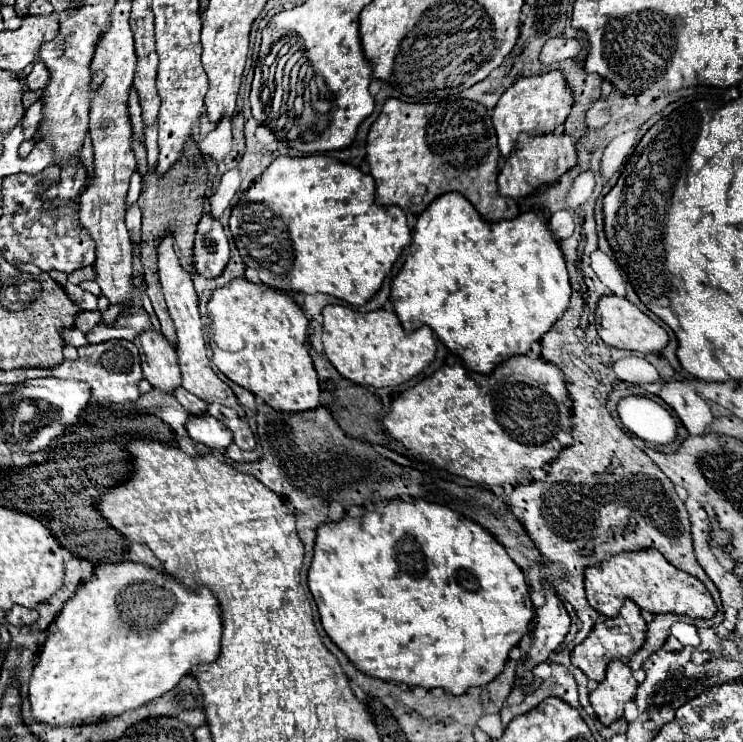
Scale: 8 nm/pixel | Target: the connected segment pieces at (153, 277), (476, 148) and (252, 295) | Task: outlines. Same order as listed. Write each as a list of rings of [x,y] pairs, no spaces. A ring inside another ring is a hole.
[[[189,139],[185,143],[183,155],[179,157],[179,161],[163,175],[157,173],[147,173],[143,177],[143,189],[141,189],[141,197],[139,197],[139,207],[143,211],[143,241],[141,241],[141,263],[143,263],[143,273],[145,273],[145,281],[147,281],[147,295],[153,303],[155,315],[161,321],[161,333],[167,337],[167,341],[171,345],[177,345],[177,335],[175,335],[175,325],[167,313],[165,301],[163,301],[163,293],[161,293],[161,285],[157,281],[157,243],[161,243],[165,231],[171,231],[173,235],[173,243],[175,243],[175,253],[183,265],[185,271],[193,273],[193,261],[191,261],[191,251],[193,251],[193,237],[195,237],[195,227],[197,221],[203,215],[203,201],[205,201],[205,191],[207,191],[207,167],[203,161],[203,155],[199,151],[199,145]]]
[[[387,99],[367,137],[367,163],[377,185],[377,205],[397,205],[421,215],[443,193],[461,193],[485,221],[515,219],[519,205],[497,193],[501,153],[491,113],[475,101],[403,103]]]
[[[237,279],[217,291],[213,291],[207,305],[207,315],[211,323],[211,351],[217,369],[229,377],[233,383],[261,397],[269,407],[281,413],[303,413],[319,407],[321,389],[313,361],[309,357],[309,319],[301,307],[293,301],[289,293],[269,289],[267,285],[255,285],[247,279]]]

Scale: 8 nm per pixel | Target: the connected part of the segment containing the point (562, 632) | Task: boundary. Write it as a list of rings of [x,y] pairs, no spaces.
[[[545,581],[543,589],[545,589],[547,601],[541,609],[537,609],[537,627],[533,631],[533,645],[523,663],[523,675],[521,679],[517,679],[523,685],[531,685],[535,681],[533,669],[551,657],[551,653],[563,643],[571,625],[571,619],[563,607],[563,601],[553,589],[553,585]]]

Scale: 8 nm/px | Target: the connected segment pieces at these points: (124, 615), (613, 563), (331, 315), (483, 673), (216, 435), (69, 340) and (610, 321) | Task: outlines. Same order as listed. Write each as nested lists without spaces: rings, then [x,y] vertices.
[[[133,561],[103,563],[95,567],[95,575],[77,589],[53,621],[53,627],[47,629],[39,665],[29,681],[33,715],[43,725],[65,725],[89,723],[137,709],[171,691],[193,665],[213,663],[221,653],[221,633],[221,605],[209,587],[185,589],[169,573]]]
[[[651,549],[637,553],[619,553],[603,561],[599,567],[589,567],[585,573],[585,591],[589,605],[605,617],[617,617],[625,599],[635,601],[651,615],[677,613],[695,619],[711,619],[717,613],[711,593],[699,579],[685,571],[679,571],[661,553]]]
[[[343,305],[323,309],[323,351],[335,369],[349,381],[363,387],[395,387],[417,377],[435,359],[435,337],[429,327],[405,333],[391,311],[359,313]]]
[[[417,499],[413,503],[389,501],[387,507],[377,507],[377,511],[373,511],[373,513],[365,511],[365,517],[357,517],[357,519],[345,517],[339,523],[321,525],[321,529],[317,531],[315,555],[313,555],[307,579],[309,579],[307,583],[313,593],[313,599],[319,607],[319,615],[321,615],[325,633],[361,673],[375,677],[375,679],[383,679],[383,681],[405,683],[409,687],[417,687],[417,685],[425,687],[425,689],[439,687],[451,695],[463,695],[469,687],[487,685],[497,675],[501,675],[503,665],[509,657],[509,651],[519,645],[521,637],[529,631],[529,623],[535,615],[535,607],[529,597],[529,585],[525,581],[525,575],[515,565],[515,561],[507,555],[505,547],[497,539],[493,539],[485,529],[481,529],[477,523],[455,515],[449,507],[429,503],[423,499]]]
[[[209,413],[191,415],[187,421],[187,431],[189,431],[191,439],[207,445],[209,449],[217,449],[217,451],[225,451],[233,441],[231,429],[225,427],[223,423],[219,423]]]
[[[65,327],[59,331],[59,335],[63,337],[63,341],[67,345],[73,345],[73,347],[81,347],[81,345],[87,345],[85,341],[85,333],[81,333],[77,327]]]
[[[617,295],[601,297],[597,305],[597,331],[605,343],[617,349],[629,349],[629,351],[641,351],[641,353],[661,353],[669,343],[669,335],[659,323],[647,317],[631,301],[627,301],[625,297],[617,297]]]

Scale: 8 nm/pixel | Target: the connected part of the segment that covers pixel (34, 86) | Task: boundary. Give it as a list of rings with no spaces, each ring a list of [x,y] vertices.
[[[37,61],[35,65],[33,65],[33,71],[29,73],[29,77],[27,77],[27,87],[31,89],[31,91],[37,91],[37,89],[43,89],[45,85],[47,85],[47,79],[49,77],[49,73],[47,73],[47,67],[41,63],[41,61]]]

